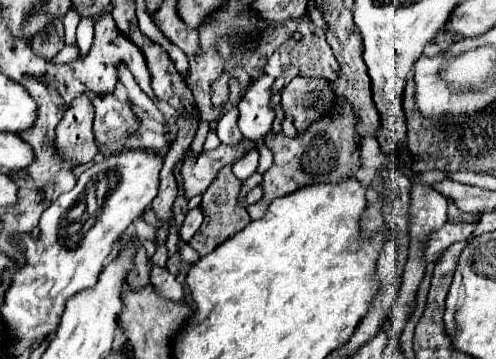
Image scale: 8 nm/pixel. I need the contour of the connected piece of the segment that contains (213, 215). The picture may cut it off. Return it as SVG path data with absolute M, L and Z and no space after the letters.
M230 165L222 167L220 173L216 175L216 179L212 181L212 185L206 189L206 193L202 195L202 209L204 209L204 223L200 225L200 229L196 231L196 235L190 239L190 245L200 253L200 255L208 255L208 251L214 251L220 243L232 239L236 233L240 233L252 219L248 215L248 211L236 203L238 193L240 193L240 181L234 177L234 173L230 171Z

